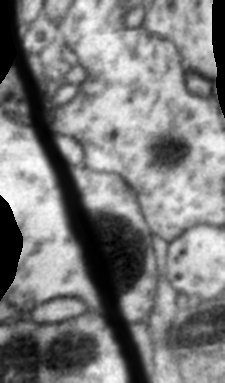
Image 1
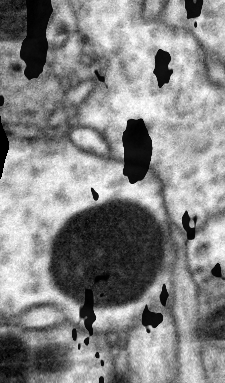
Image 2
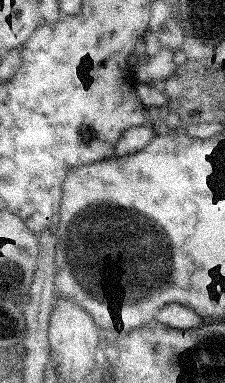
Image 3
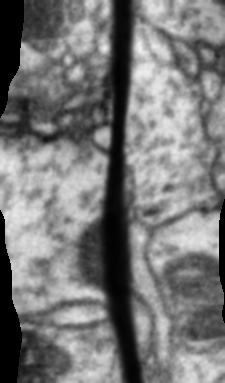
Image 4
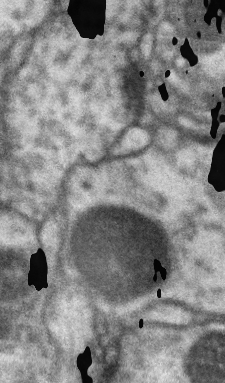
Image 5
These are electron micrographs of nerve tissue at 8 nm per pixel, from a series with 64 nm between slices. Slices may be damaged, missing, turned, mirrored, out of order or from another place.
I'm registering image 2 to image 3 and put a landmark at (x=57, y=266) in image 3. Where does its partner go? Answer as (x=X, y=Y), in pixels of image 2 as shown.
(x=167, y=266)

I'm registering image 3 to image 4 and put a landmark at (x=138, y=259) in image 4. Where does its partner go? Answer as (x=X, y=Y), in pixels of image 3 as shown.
(x=47, y=258)

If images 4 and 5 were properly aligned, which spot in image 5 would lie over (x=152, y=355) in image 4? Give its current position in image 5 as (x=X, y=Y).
(x=48, y=354)

